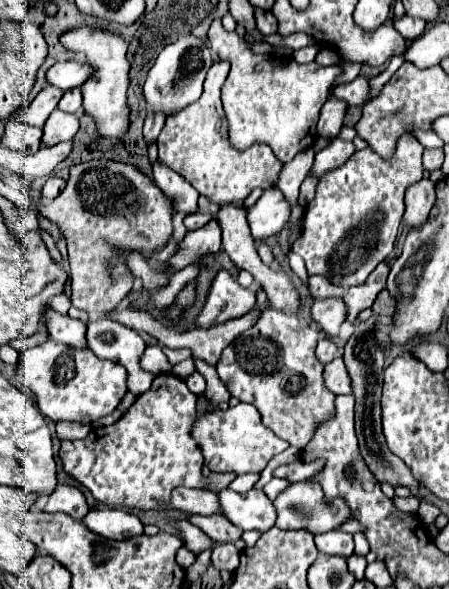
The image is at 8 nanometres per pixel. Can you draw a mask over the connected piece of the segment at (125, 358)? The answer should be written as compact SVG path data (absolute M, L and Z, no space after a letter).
M94 317L94 319L88 321L86 327L88 327L88 331L86 331L88 349L92 353L96 353L96 357L100 357L104 361L116 361L122 367L126 367L126 373L128 373L128 391L134 393L134 395L140 395L140 393L148 391L156 375L140 369L140 357L144 355L144 349L146 349L146 343L142 341L142 337L136 331L132 331L130 327L124 327L122 323L106 319L106 317Z

